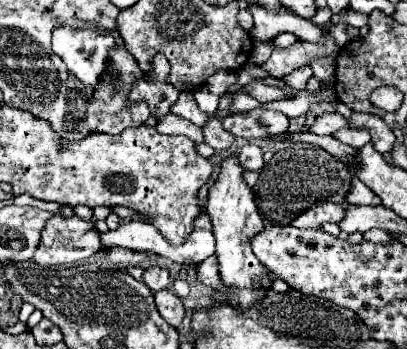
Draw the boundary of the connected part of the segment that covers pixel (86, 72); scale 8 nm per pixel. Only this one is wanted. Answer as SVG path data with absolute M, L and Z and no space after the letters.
M87 24L85 30L73 30L73 28L55 28L53 32L53 52L61 56L61 60L67 64L69 72L73 72L83 84L95 86L99 82L99 76L107 68L107 56L117 46L117 36L113 32L107 32L105 36L99 36L99 32Z

